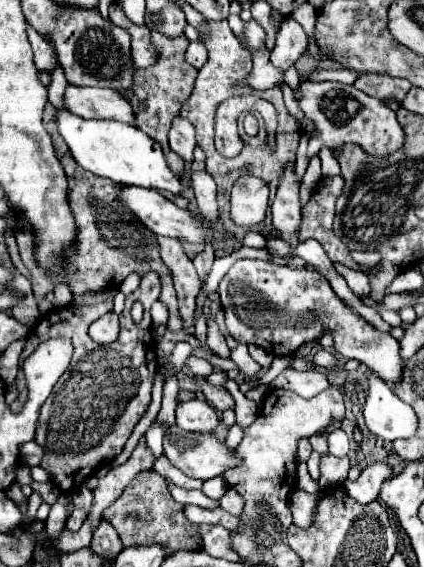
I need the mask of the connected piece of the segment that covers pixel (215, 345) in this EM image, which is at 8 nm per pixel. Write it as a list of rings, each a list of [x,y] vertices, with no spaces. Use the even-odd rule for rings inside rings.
[[[208,322],[208,346],[212,348],[212,352],[220,358],[230,358],[230,348],[222,336],[222,332],[218,330],[216,322]]]

